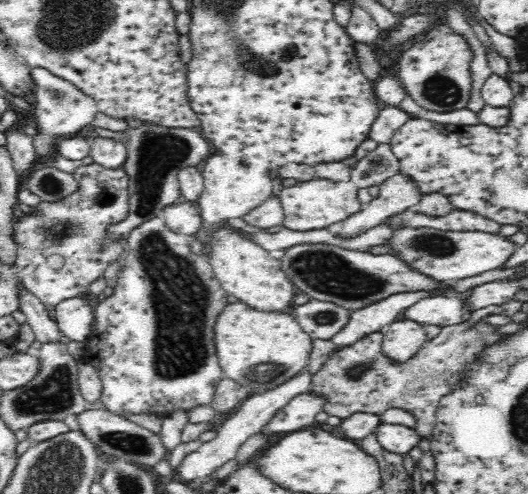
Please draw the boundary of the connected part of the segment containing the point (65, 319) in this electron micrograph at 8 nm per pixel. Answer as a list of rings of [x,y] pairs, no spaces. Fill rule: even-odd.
[[[85,296],[68,298],[55,308],[58,329],[64,339],[88,341],[95,331],[95,309]]]

